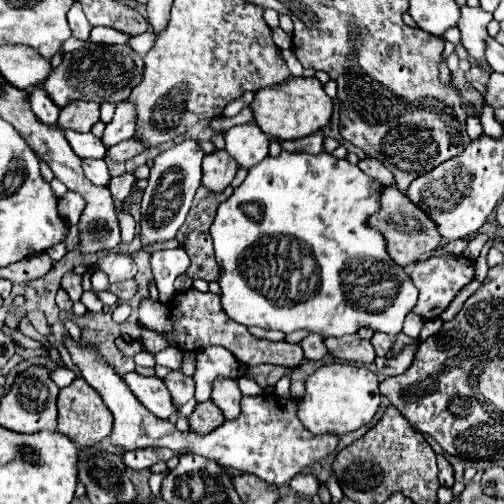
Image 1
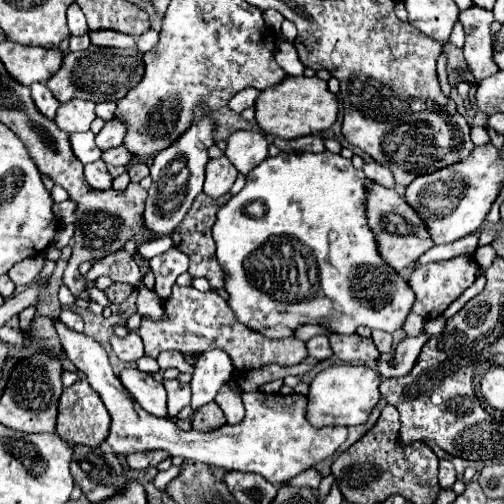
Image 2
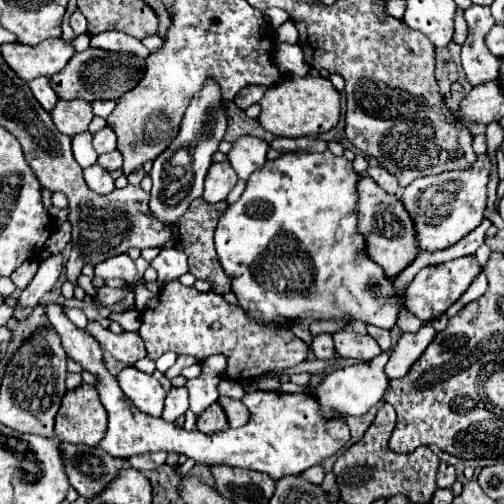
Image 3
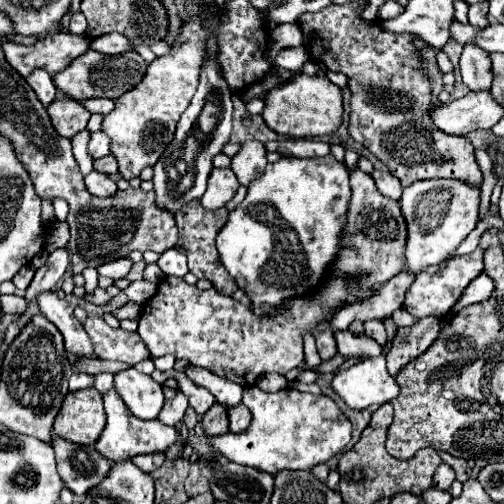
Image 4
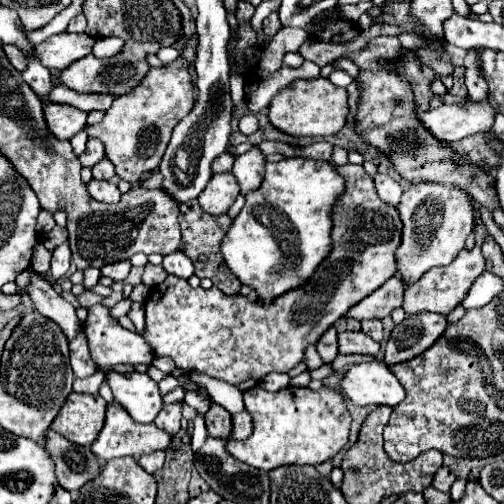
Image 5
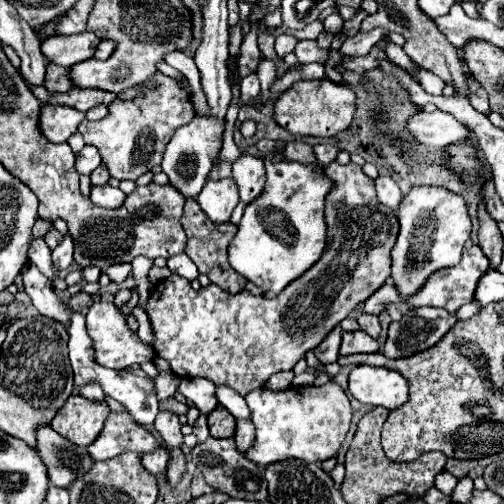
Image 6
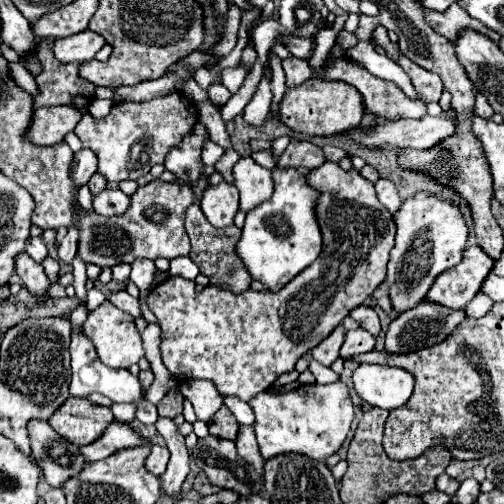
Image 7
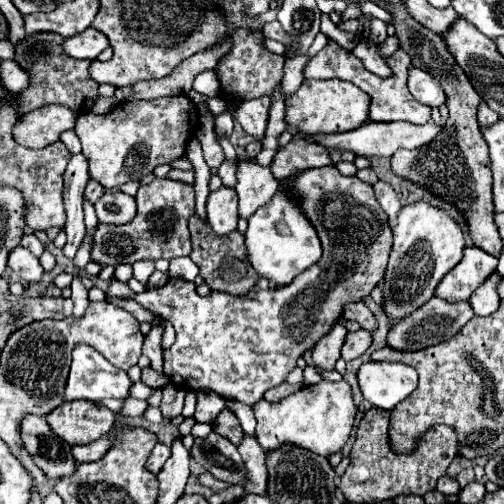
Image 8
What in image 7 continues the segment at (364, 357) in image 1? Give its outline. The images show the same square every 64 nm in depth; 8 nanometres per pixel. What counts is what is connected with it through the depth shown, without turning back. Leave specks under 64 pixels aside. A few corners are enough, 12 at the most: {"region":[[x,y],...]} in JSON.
{"region":[[364,328],[346,332],[344,360],[374,348],[374,336]]}

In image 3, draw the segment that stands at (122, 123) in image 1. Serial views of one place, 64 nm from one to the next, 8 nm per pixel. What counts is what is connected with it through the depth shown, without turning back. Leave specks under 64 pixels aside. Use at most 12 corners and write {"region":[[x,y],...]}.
{"region":[[106,126],[94,134],[98,154],[116,150],[116,134]]}

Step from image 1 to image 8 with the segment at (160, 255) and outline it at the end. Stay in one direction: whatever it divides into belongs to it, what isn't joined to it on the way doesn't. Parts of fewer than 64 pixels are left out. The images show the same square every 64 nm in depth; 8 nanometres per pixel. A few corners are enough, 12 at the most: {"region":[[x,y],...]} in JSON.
{"region":[[188,256],[172,258],[168,274],[194,282],[198,266]]}

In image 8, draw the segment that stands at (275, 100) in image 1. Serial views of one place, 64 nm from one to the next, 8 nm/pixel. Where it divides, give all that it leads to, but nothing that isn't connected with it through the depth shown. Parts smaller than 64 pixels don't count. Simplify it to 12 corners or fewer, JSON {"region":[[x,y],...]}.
{"region":[[308,80],[286,98],[302,134],[336,134],[368,120],[370,98],[346,80]]}

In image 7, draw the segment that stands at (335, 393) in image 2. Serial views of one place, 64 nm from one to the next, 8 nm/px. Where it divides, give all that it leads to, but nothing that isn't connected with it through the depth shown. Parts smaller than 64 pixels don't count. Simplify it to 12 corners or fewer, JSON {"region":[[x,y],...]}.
{"region":[[360,364],[352,378],[370,406],[406,404],[416,380],[408,370]]}

